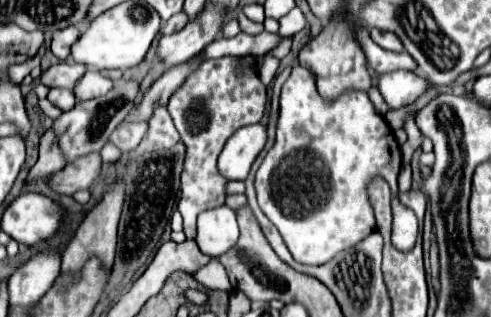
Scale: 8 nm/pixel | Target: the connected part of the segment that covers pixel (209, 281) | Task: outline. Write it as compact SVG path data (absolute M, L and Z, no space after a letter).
M212 258L204 268L200 268L198 272L194 272L192 276L194 276L202 286L206 286L206 288L226 290L226 292L232 290L230 282L228 282L228 276L226 276L226 270L224 270L224 266L222 266L216 258Z

